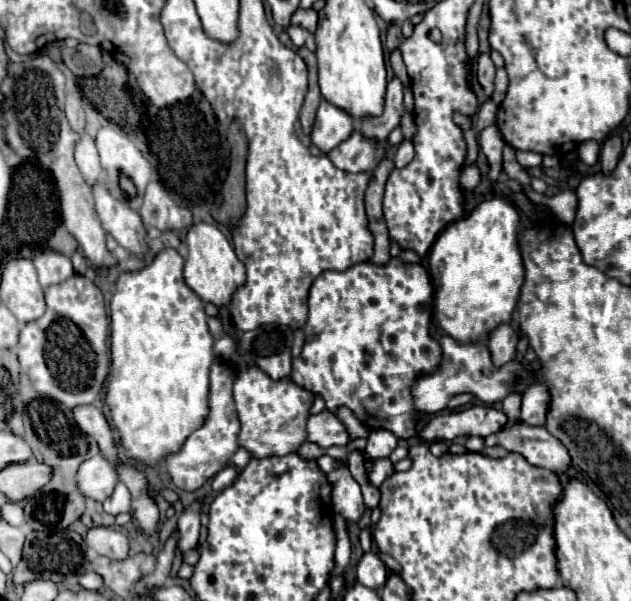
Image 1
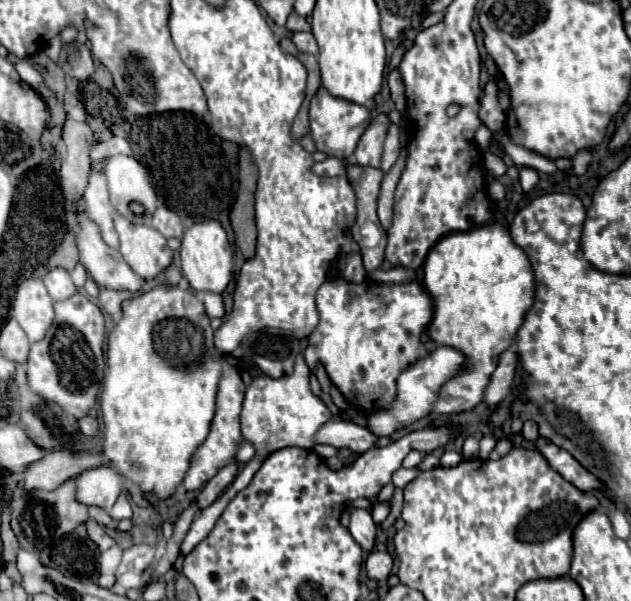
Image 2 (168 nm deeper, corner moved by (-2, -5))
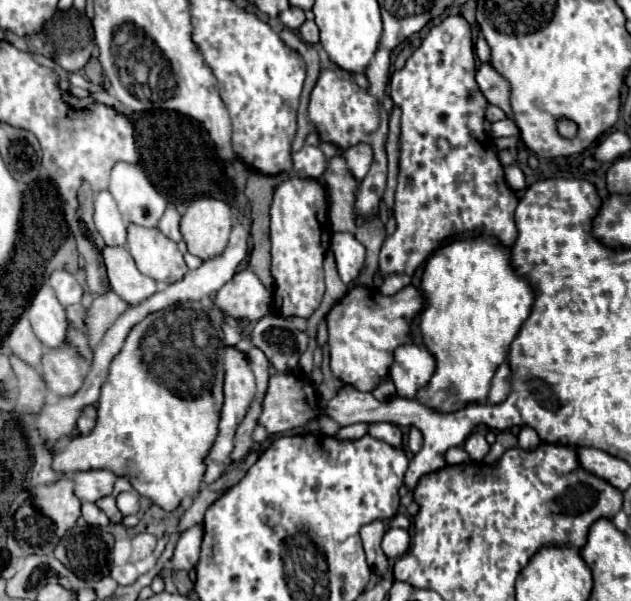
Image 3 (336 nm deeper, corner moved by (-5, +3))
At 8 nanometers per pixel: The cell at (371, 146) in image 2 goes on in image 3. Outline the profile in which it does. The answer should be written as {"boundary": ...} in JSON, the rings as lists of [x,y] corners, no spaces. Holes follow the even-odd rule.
{"boundary":[[[358,144],[358,146],[352,146],[348,150],[342,152],[344,160],[346,160],[346,166],[348,166],[348,172],[356,178],[356,180],[362,180],[368,170],[370,170],[370,164],[372,164],[372,148],[368,144]]]}

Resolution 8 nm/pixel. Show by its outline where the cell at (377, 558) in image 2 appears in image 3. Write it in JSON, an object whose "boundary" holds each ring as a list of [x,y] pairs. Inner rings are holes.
{"boundary":[[[388,528],[382,540],[382,550],[386,552],[388,558],[398,558],[402,556],[410,546],[410,534],[404,528]]]}

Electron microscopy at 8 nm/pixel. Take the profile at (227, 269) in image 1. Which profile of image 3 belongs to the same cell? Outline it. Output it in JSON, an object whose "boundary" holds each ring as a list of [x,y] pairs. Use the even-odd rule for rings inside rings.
{"boundary":[[[206,196],[192,200],[180,220],[180,232],[188,244],[188,252],[202,260],[224,250],[228,226],[232,226],[230,206],[224,200]]]}

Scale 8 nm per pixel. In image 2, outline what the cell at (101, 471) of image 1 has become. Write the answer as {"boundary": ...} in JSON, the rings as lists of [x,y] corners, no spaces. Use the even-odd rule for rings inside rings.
{"boundary":[[[109,464],[89,468],[77,478],[77,500],[109,510],[123,492],[123,478]]]}

